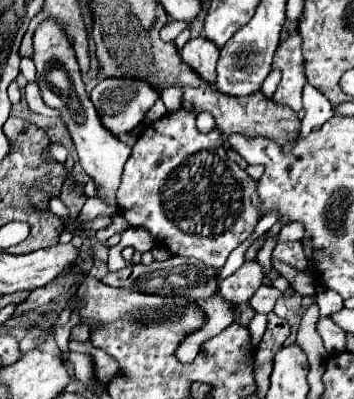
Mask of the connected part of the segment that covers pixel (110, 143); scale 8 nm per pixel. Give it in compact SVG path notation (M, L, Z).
M45 20L37 32L35 32L35 66L37 66L37 78L39 78L39 90L47 106L61 112L63 122L69 128L69 134L73 138L81 168L87 176L93 178L95 186L99 188L99 198L109 204L117 206L115 192L121 182L123 166L127 158L131 156L131 146L121 142L117 136L113 136L99 120L99 114L85 94L85 86L79 74L79 64L75 62L75 54L71 54L71 46L67 46L67 40L63 40L63 30L57 22Z

